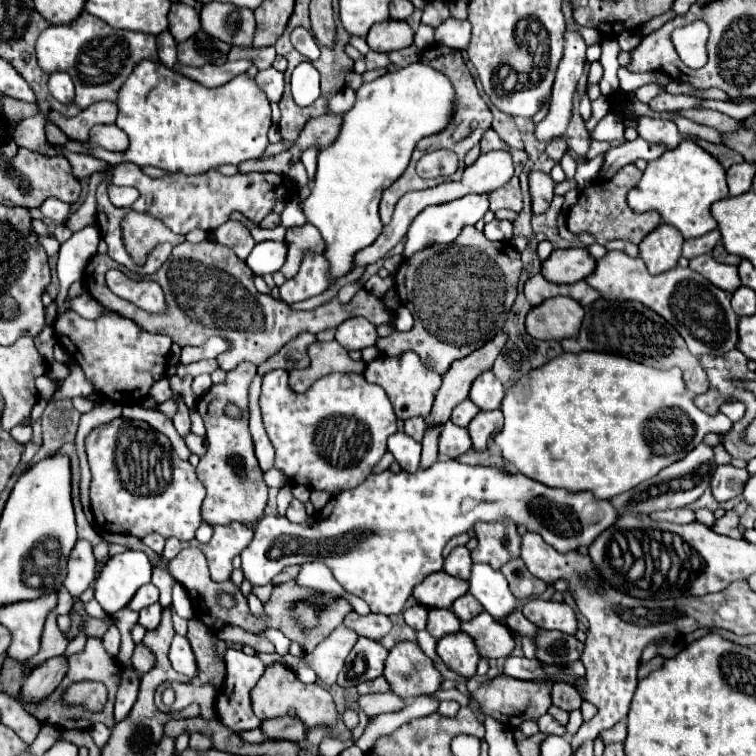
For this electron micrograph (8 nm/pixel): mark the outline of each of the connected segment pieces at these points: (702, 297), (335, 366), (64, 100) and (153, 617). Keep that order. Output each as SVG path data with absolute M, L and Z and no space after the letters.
M610 251L598 259L596 271L586 279L588 285L598 289L608 299L640 301L650 309L656 309L686 341L688 349L696 355L720 355L736 349L738 345L738 315L730 307L730 293L720 291L700 273L682 267L674 267L660 275L650 275L644 261L632 259L622 251Z
M338 341L330 343L312 343L308 347L310 355L310 367L298 369L298 385L294 387L296 393L304 393L314 381L318 381L324 375L330 373L362 373L364 361L352 361L348 357L348 351L338 345Z
M64 71L52 73L48 87L50 87L50 93L54 95L54 99L58 99L62 105L74 103L74 83L68 77L68 73L64 73Z
M154 603L154 605L150 605L150 607L146 607L146 609L140 611L138 623L140 623L142 627L146 627L148 631L152 631L152 629L158 627L160 617L162 617L162 605L160 605L160 603Z

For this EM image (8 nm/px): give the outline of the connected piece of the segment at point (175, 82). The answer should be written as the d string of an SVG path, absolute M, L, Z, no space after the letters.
M142 61L120 89L116 105L116 125L128 135L130 147L124 153L108 153L94 147L94 155L106 163L130 161L138 167L152 165L166 173L200 175L222 165L260 159L270 143L270 101L246 73L222 87L208 89L166 65L160 65L158 71L154 61Z

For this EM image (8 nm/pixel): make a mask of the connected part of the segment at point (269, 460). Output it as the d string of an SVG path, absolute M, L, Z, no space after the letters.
M256 375L250 383L250 395L248 395L248 413L250 413L250 433L254 437L256 445L256 457L262 471L268 471L274 463L274 447L262 427L262 417L258 409L258 397L260 397L260 375Z

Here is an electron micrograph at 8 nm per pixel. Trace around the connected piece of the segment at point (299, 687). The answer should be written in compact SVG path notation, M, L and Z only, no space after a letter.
M272 663L270 667L266 667L264 677L256 683L256 687L252 689L250 697L252 697L252 709L254 709L256 717L260 717L260 719L282 717L282 715L286 715L290 709L296 711L296 715L304 721L304 725L306 725L308 729L314 729L314 727L320 725L320 723L332 725L332 723L336 723L336 719L338 719L338 713L336 713L336 707L334 707L334 701L332 701L330 693L324 691L322 687L318 687L316 683L312 683L312 685L302 683L302 681L294 675L294 671L288 669L288 667L282 665L282 663Z

